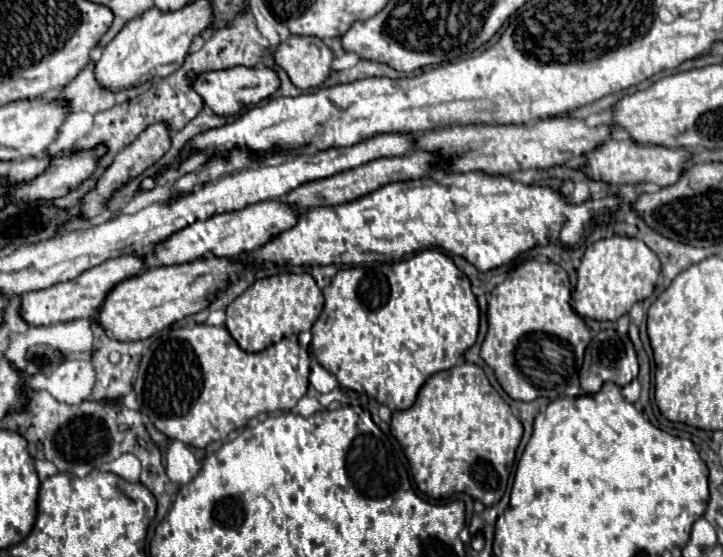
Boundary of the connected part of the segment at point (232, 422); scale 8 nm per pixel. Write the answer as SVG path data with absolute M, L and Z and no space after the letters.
M200 323L170 327L154 337L142 355L134 391L140 409L158 431L204 449L212 441L226 441L232 431L242 429L262 413L294 409L306 395L308 375L308 351L296 339L282 339L264 351L246 353L224 325L210 327Z

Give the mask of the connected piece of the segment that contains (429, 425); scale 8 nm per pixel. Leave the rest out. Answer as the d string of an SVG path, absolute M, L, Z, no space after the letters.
M462 363L452 369L434 373L420 389L416 403L410 409L396 411L390 423L392 435L398 439L400 447L410 461L412 477L416 487L430 499L448 499L452 493L466 493L478 499L486 507L496 505L506 491L506 481L510 467L514 465L514 455L522 439L522 423L512 415L510 407L488 383L486 373L474 363Z

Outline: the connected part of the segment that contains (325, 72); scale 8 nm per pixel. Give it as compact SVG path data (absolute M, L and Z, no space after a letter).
M290 35L274 51L276 65L280 65L288 73L290 81L302 91L318 87L328 79L332 73L332 59L332 51L316 37Z

